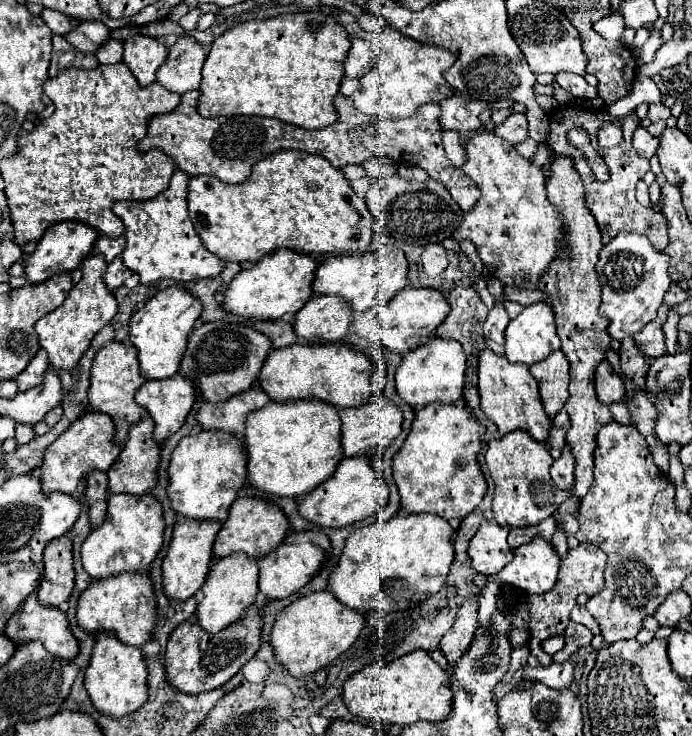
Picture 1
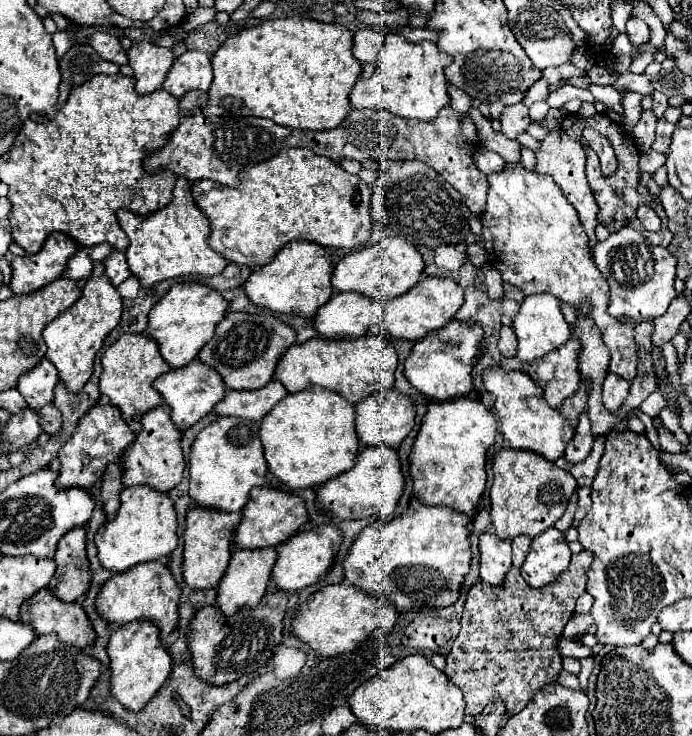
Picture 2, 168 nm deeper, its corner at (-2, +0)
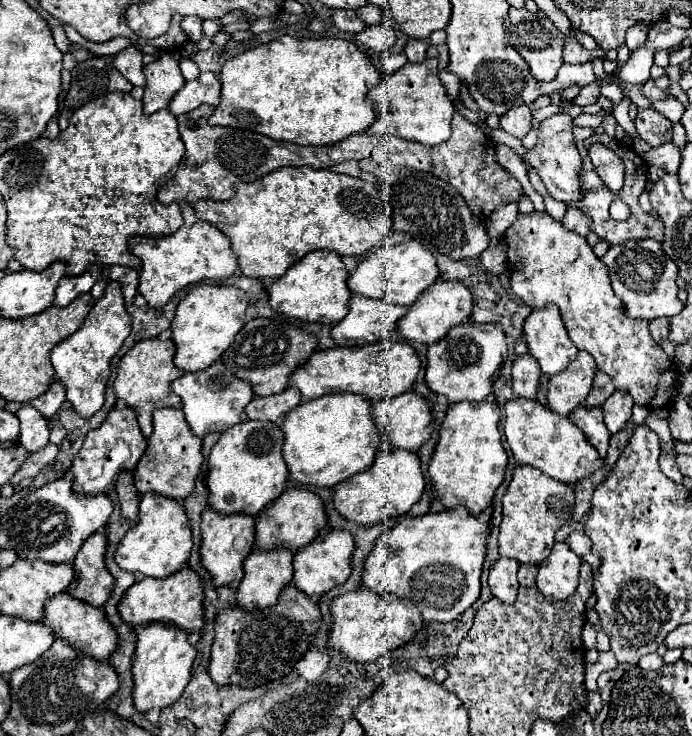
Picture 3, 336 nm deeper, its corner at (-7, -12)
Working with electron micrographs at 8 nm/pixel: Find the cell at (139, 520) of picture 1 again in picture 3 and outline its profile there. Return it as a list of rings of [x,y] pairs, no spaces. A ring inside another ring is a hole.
[[[146,492],[142,494],[142,500],[140,500],[138,522],[120,540],[114,560],[126,572],[132,572],[138,576],[166,578],[184,568],[190,556],[190,550],[192,550],[192,532],[180,502],[154,492]]]

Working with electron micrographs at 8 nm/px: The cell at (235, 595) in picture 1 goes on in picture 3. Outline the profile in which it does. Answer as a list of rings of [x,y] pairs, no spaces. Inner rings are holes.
[[[276,548],[270,552],[264,550],[254,550],[252,554],[248,554],[248,558],[244,560],[244,578],[240,580],[240,586],[236,590],[236,602],[238,608],[244,608],[246,612],[254,612],[264,610],[272,604],[276,604],[280,590],[292,580],[292,552],[286,548]]]

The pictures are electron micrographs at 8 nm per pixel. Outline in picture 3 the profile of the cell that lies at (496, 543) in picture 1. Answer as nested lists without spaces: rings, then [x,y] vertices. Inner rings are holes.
[[[498,558],[488,574],[488,586],[490,586],[492,594],[506,604],[512,604],[518,594],[520,584],[516,580],[516,572],[518,572],[516,560]]]

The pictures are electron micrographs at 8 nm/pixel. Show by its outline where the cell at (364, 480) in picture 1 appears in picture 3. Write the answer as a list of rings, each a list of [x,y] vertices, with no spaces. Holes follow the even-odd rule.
[[[386,450],[380,452],[372,466],[340,484],[334,486],[334,506],[338,514],[358,526],[374,526],[386,518],[396,518],[406,514],[414,502],[420,500],[424,490],[424,476],[420,470],[420,460],[408,450]]]

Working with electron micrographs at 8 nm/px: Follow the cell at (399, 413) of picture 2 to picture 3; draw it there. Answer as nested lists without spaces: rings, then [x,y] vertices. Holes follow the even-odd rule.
[[[404,392],[392,400],[378,402],[372,414],[382,428],[384,438],[394,448],[418,452],[418,448],[432,436],[430,406],[416,392]]]

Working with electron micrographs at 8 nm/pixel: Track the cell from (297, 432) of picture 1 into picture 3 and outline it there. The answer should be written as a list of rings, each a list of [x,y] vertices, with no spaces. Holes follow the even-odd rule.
[[[328,394],[302,402],[284,416],[280,428],[284,432],[282,456],[290,476],[320,488],[334,488],[338,482],[364,472],[384,444],[368,400],[356,394]]]

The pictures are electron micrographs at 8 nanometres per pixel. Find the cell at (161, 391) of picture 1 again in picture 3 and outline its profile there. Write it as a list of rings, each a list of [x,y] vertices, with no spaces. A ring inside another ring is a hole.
[[[214,362],[202,372],[192,372],[176,378],[172,382],[172,392],[180,396],[186,422],[190,430],[200,438],[208,432],[226,432],[228,428],[238,424],[246,404],[254,398],[250,384],[238,380],[230,370],[222,366],[222,362]]]

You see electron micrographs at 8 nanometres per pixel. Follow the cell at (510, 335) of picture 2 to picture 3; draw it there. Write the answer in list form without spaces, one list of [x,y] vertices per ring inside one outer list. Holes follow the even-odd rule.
[[[522,354],[512,362],[512,390],[514,396],[536,398],[540,366],[530,354]]]

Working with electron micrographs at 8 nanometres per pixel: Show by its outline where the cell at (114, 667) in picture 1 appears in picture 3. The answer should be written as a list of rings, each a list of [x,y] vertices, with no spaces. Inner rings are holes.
[[[148,624],[138,628],[138,640],[136,640],[136,650],[134,650],[134,660],[132,660],[132,702],[134,708],[142,714],[150,710],[162,710],[176,702],[186,688],[192,672],[192,662],[196,658],[194,646],[188,644],[186,632],[180,628],[168,628],[162,624]]]

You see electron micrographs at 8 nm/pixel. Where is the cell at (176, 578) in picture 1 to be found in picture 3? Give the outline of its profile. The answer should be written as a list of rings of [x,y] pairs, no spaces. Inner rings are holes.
[[[212,508],[202,512],[202,546],[200,560],[212,578],[214,586],[234,586],[244,576],[242,560],[252,552],[254,546],[254,516],[222,516]]]

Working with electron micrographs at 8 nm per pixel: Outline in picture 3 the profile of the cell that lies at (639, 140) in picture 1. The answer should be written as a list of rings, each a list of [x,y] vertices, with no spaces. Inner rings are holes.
[[[652,108],[638,110],[634,124],[636,124],[638,136],[650,146],[660,146],[672,140],[672,122]]]

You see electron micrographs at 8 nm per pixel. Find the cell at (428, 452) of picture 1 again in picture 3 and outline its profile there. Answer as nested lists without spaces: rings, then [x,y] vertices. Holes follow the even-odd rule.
[[[490,398],[484,402],[458,402],[448,408],[428,468],[432,490],[446,510],[464,506],[472,516],[478,516],[490,506],[496,488],[504,480],[508,462],[498,422],[500,408]]]

